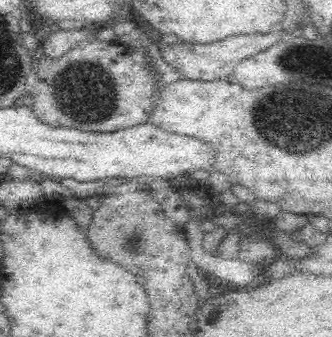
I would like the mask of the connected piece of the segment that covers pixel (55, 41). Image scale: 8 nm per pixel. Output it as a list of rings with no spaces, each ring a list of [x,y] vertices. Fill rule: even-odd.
[[[84,27],[80,30],[63,30],[56,28],[47,39],[43,40],[43,54],[48,58],[60,58],[79,42],[88,39],[95,39],[96,27]]]

